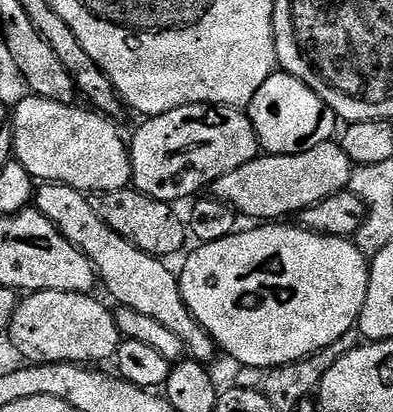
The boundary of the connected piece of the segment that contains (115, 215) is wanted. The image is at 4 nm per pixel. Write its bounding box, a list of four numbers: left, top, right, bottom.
[88,188,190,259]

